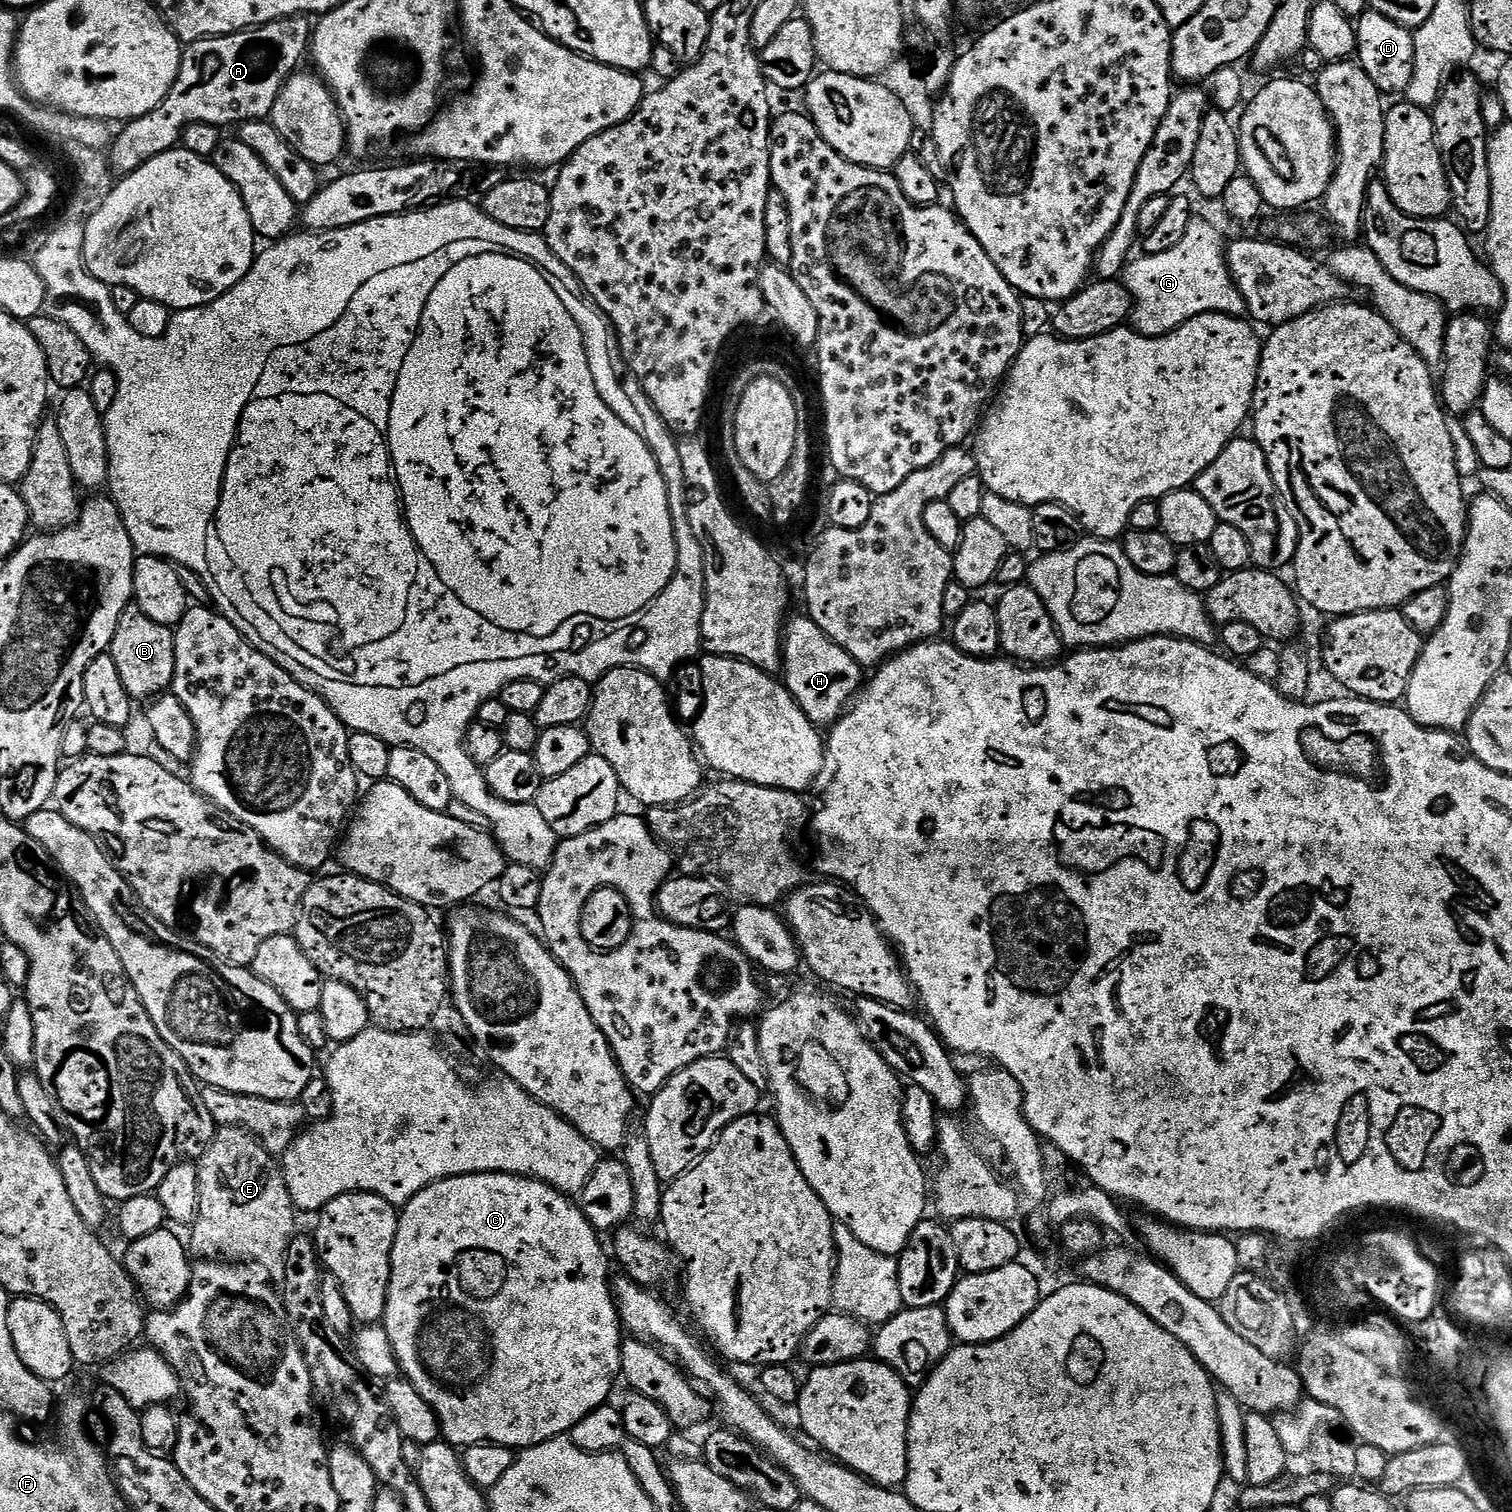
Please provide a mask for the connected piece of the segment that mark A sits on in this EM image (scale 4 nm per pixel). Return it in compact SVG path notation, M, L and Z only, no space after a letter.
M307 15L289 16L286 20L275 20L262 24L259 28L250 28L247 32L235 32L229 36L213 36L206 40L197 40L187 45L182 56L182 67L176 79L176 85L168 91L168 96L150 114L129 120L119 129L118 135L110 145L112 167L117 173L136 172L150 158L181 143L184 129L191 124L214 124L239 126L246 120L262 120L271 117L272 107L276 103L284 84L294 76L300 67L300 59L306 56L312 43L314 24Z

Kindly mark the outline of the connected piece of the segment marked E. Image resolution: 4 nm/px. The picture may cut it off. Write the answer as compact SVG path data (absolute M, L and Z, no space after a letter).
M221 1127L212 1140L208 1151L198 1161L200 1170L200 1208L199 1217L191 1230L191 1253L200 1260L208 1262L247 1262L262 1267L273 1281L283 1281L284 1260L296 1228L298 1209L292 1203L290 1190L286 1188L286 1178L281 1161L260 1143L259 1137L245 1128Z

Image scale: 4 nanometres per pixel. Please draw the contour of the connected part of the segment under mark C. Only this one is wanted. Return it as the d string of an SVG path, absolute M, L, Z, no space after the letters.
M483 1172L483 1173L482 1173L482 1174L470 1174L470 1175L469 1175L469 1176L451 1176L451 1177L450 1177L450 1178L446 1178L446 1179L445 1179L445 1180L439 1180L439 1181L438 1181L438 1182L434 1182L434 1183L433 1183L433 1184L431 1184L431 1185L430 1185L430 1186L426 1186L426 1190L422 1190L422 1191L421 1191L421 1192L419 1192L419 1194L417 1194L417 1195L416 1195L416 1197L414 1197L414 1198L413 1198L413 1200L412 1200L412 1201L410 1201L410 1203L409 1203L409 1204L406 1204L406 1205L403 1205L403 1208L402 1208L402 1211L401 1211L401 1212L400 1212L400 1213L399 1213L399 1217L400 1217L400 1225L399 1225L399 1226L398 1226L398 1230L397 1230L397 1231L396 1231L396 1241L395 1241L395 1242L394 1242L394 1250L393 1250L393 1251L392 1251L392 1277L391 1277L391 1278L390 1278L390 1286L389 1286L389 1287L388 1287L388 1301L387 1301L387 1302L386 1302L386 1310L385 1310L385 1312L384 1312L384 1319L383 1319L383 1321L382 1321L382 1327L383 1327L383 1328L384 1328L384 1329L385 1329L385 1330L386 1330L386 1334L387 1334L387 1335L388 1335L388 1337L389 1337L389 1338L390 1338L390 1342L391 1342L391 1343L392 1343L392 1345L393 1345L393 1346L394 1346L394 1354L395 1354L395 1355L396 1355L396 1360L397 1360L397 1361L399 1361L399 1363L400 1363L400 1371L401 1371L401 1373L403 1373L403 1375L404 1375L404 1376L405 1376L405 1377L406 1377L406 1378L407 1378L407 1380L409 1380L409 1382L411 1382L411 1384L413 1384L413 1385L414 1385L414 1386L415 1386L415 1387L416 1387L416 1389L417 1389L417 1390L418 1390L418 1392L419 1392L419 1393L420 1393L420 1394L422 1394L422 1396L423 1396L423 1397L424 1397L424 1398L426 1398L426 1400L427 1400L427 1401L428 1401L428 1402L430 1402L430 1404L431 1404L431 1406L432 1406L432 1408L433 1408L433 1409L435 1409L435 1411L436 1411L436 1413L437 1413L437 1415L438 1415L438 1416L439 1416L439 1417L440 1417L440 1420L441 1420L441 1427L442 1427L442 1436L443 1436L443 1439L444 1439L444 1440L445 1440L445 1441L447 1441L447 1443L449 1443L449 1444L451 1444L451 1445L453 1445L453 1446L467 1446L467 1445L470 1445L470 1444L501 1444L501 1445L502 1445L502 1446L506 1446L506 1447L507 1447L507 1448L510 1448L510 1449L513 1449L513 1450L523 1450L523 1449L525 1449L525 1448L533 1448L533 1446L535 1446L535 1445L536 1445L536 1444L541 1444L541 1443L542 1443L542 1442L546 1442L546 1441L547 1441L547 1440L554 1440L554 1439L557 1439L557 1438L560 1438L560 1437L563 1437L563 1436L564 1436L564 1435L565 1435L565 1434L568 1434L568 1433L571 1433L571 1430L572 1430L572 1428L573 1428L573 1427L574 1427L574 1426L578 1426L578 1422L582 1422L582 1418L586 1418L586 1414L590 1414L590 1413L591 1413L591 1412L592 1412L592 1411L594 1411L594 1410L595 1410L595 1408L602 1408L602 1407L605 1407L605 1405L607 1405L607 1404L608 1404L608 1403L609 1403L609 1400L608 1400L608 1395L610 1395L610 1394L611 1394L611 1392L612 1392L612 1387L614 1387L614 1386L615 1386L615 1384L616 1384L616 1376L617 1376L617 1380L618 1380L618 1377L619 1377L619 1376L620 1376L620 1375L621 1375L621 1372L622 1372L622 1369L621 1369L621 1367L620 1367L620 1349L621 1349L621 1347L622 1347L622 1335L621 1335L621 1336L620 1336L620 1332L621 1332L621 1333L622 1333L622 1325L621 1325L621 1322L620 1322L620 1309L619 1309L619 1308L617 1308L617 1307L616 1307L616 1297L615 1297L615 1295L614 1295L614 1284L613 1284L613 1281L612 1281L612 1280L611 1280L611 1279L610 1279L610 1280L609 1280L609 1281L608 1281L608 1256L607 1256L607 1254L606 1254L606 1253L604 1253L604 1248L603 1248L603 1246L602 1246L602 1245L600 1245L600 1240L601 1240L601 1237L600 1237L600 1236L599 1236L599 1235L598 1235L598 1233L597 1233L597 1231L596 1231L596 1229L595 1229L595 1228L593 1228L593 1227L592 1227L592 1224L591 1224L591 1222L589 1222L589 1220L588 1220L588 1219L587 1219L587 1218L585 1218L585 1217L584 1217L584 1212L583 1212L583 1211L582 1211L582 1210L581 1210L581 1209L580 1209L580 1206L579 1206L579 1203L577 1203L577 1201L576 1201L576 1200L575 1200L575 1199L572 1199L572 1198L569 1198L569 1197L568 1197L568 1196L567 1196L567 1195L565 1195L565 1193L562 1193L562 1192L560 1192L560 1191L558 1191L558 1190L557 1190L557 1188L552 1188L552 1187L551 1187L551 1186L549 1186L549 1184L543 1184L543 1182L542 1182L542 1181L541 1181L541 1180L534 1180L534 1179L532 1179L532 1177L530 1177L530 1176L515 1176L515 1175L514 1175L514 1174L506 1174L506 1173L505 1173L505 1172Z

